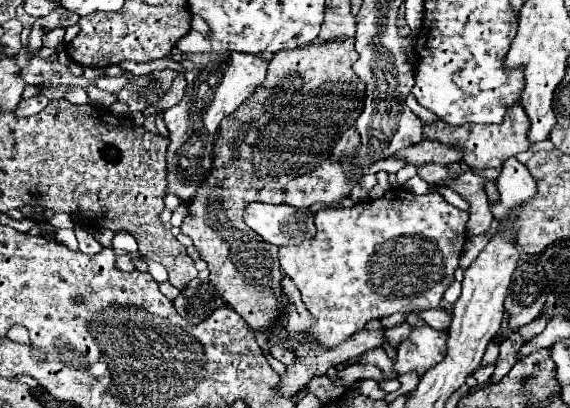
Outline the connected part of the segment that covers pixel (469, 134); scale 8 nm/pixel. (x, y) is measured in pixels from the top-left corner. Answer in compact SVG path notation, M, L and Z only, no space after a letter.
M513 104L507 114L505 114L505 120L501 124L475 124L475 126L459 126L459 128L453 128L449 124L443 124L443 120L437 120L435 124L431 126L425 126L423 128L423 136L427 140L439 140L439 142L449 142L449 144L459 144L463 150L465 150L465 156L463 156L463 162L467 166L475 166L479 170L483 168L499 168L503 166L503 162L519 152L527 152L531 148L531 142L527 138L527 132L529 132L529 118L525 114L525 110L519 106L519 104Z

